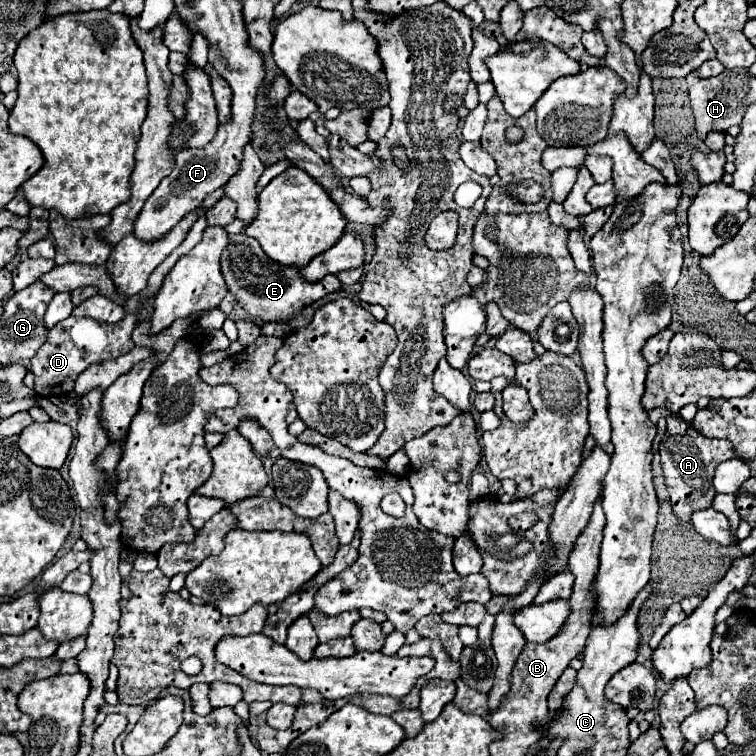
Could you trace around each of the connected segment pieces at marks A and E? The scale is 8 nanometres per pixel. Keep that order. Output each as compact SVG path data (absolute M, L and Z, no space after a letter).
M667 417L667 433L661 439L659 455L673 513L683 523L691 523L691 515L697 509L709 509L713 505L713 497L717 495L713 489L713 471L717 463L737 457L731 441L707 439L677 417Z
M245 233L229 235L229 245L221 253L221 273L225 277L229 291L237 297L241 307L263 323L287 321L305 305L311 305L313 301L341 289L341 281L337 275L327 275L323 277L323 281L315 285L303 281L303 277L299 277L297 267L287 267L271 261L259 247L259 243L247 237Z

